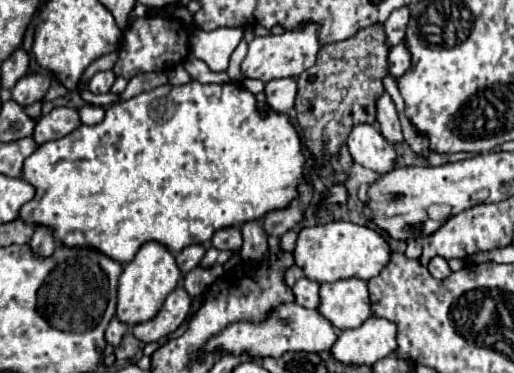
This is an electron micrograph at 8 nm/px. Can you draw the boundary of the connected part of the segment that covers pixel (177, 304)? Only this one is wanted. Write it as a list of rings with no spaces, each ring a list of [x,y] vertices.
[[[179,284],[165,300],[161,312],[145,322],[145,324],[137,324],[133,326],[133,334],[137,340],[149,344],[149,342],[157,342],[161,338],[165,338],[167,334],[175,332],[181,322],[187,318],[189,314],[189,306],[191,306],[191,296],[187,294],[187,290],[183,288],[183,284]]]

